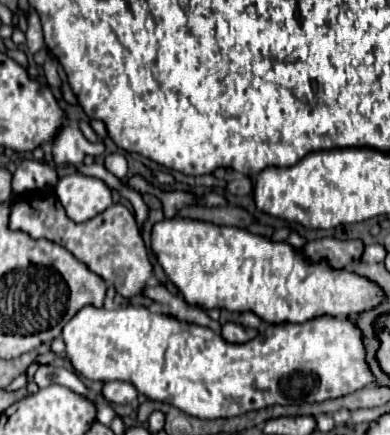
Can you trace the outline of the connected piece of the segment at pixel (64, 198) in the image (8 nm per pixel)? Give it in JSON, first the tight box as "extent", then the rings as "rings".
{"extent":[54,172,112,222],"rings":[[[80,172],[60,178],[54,192],[74,222],[86,222],[112,204],[112,190],[106,182]]]}

